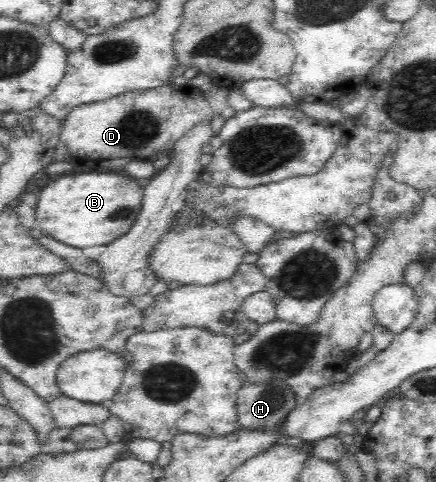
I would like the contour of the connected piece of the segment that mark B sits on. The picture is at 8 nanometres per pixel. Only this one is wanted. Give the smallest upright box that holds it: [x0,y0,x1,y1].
[34,174,143,249]

